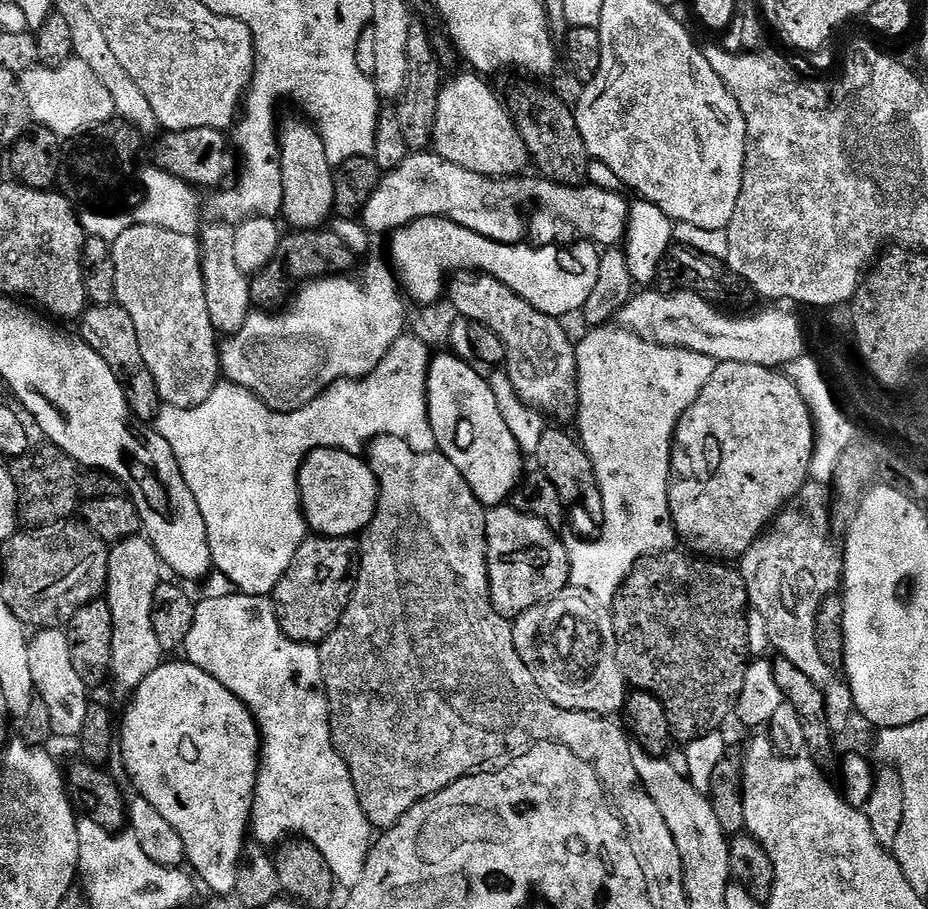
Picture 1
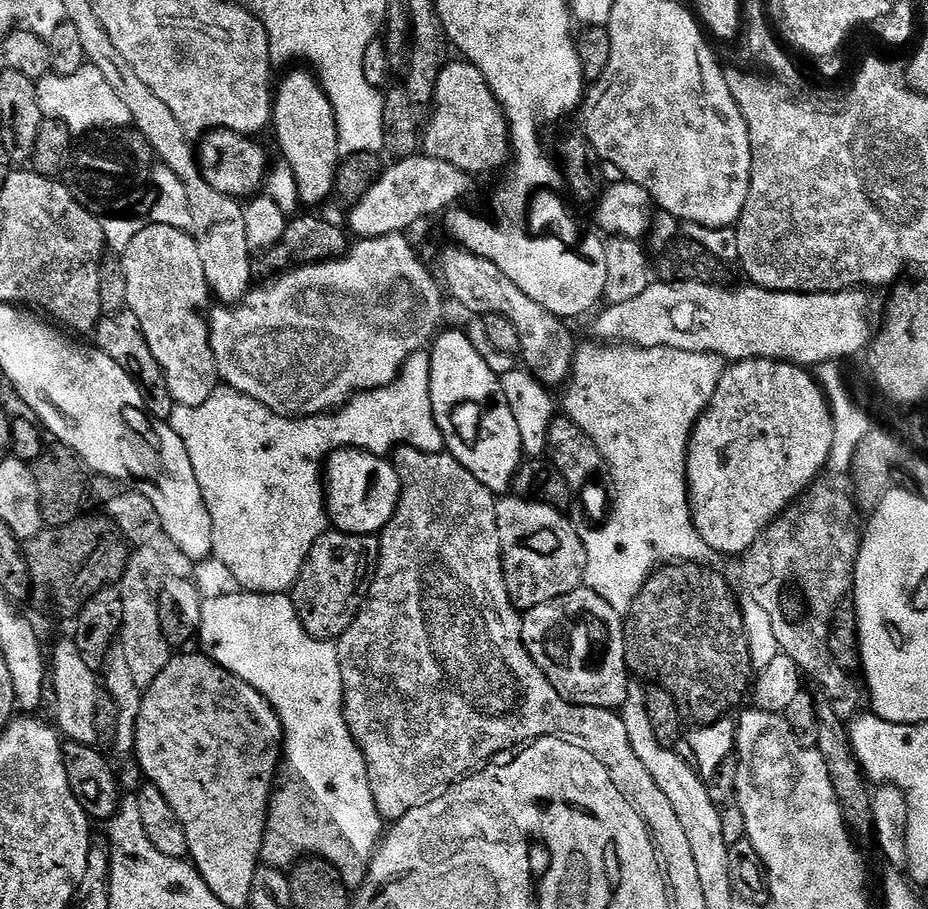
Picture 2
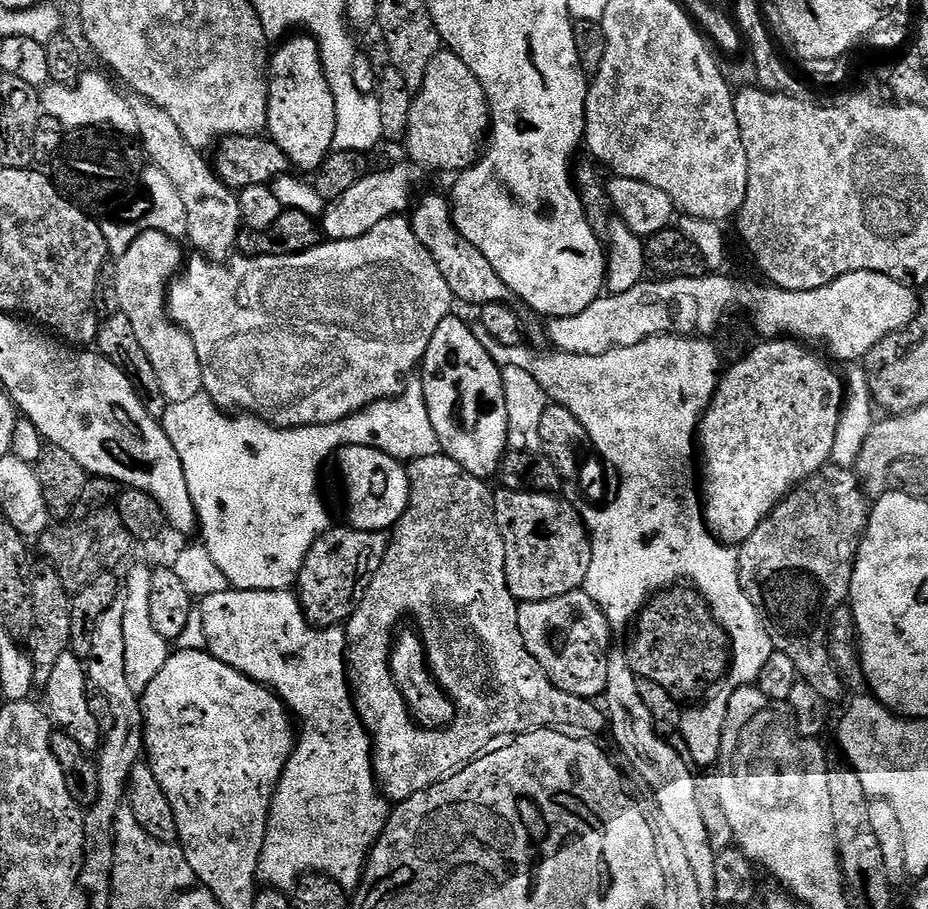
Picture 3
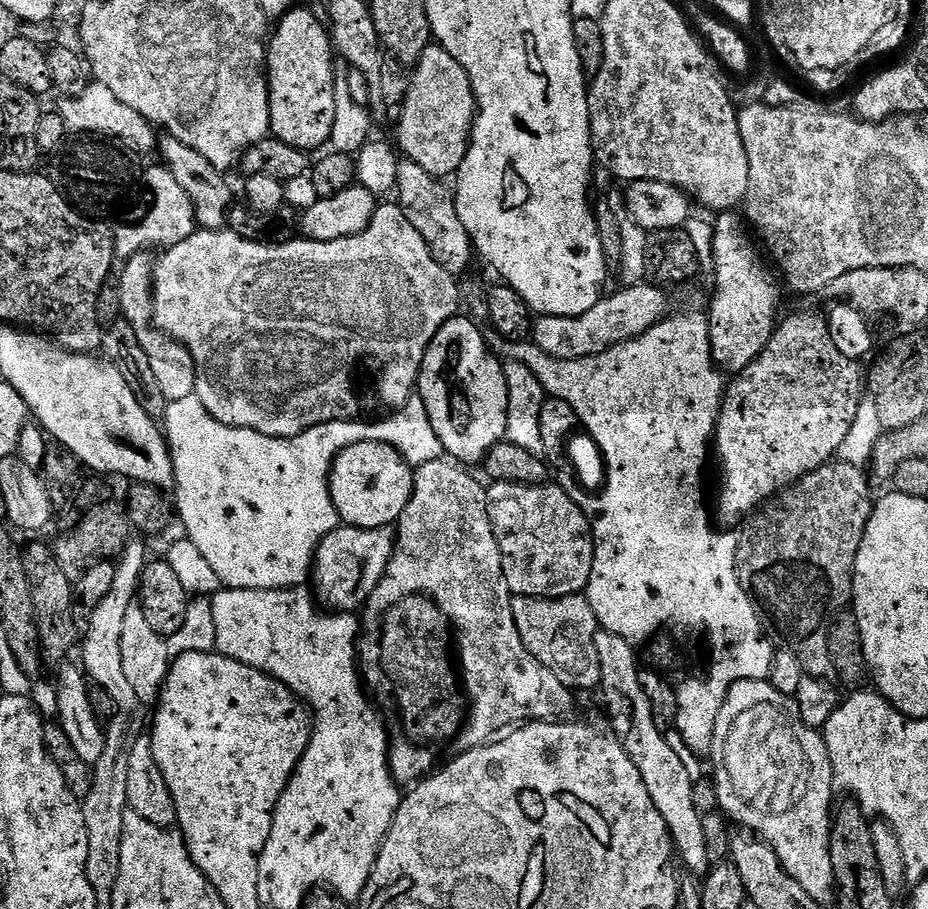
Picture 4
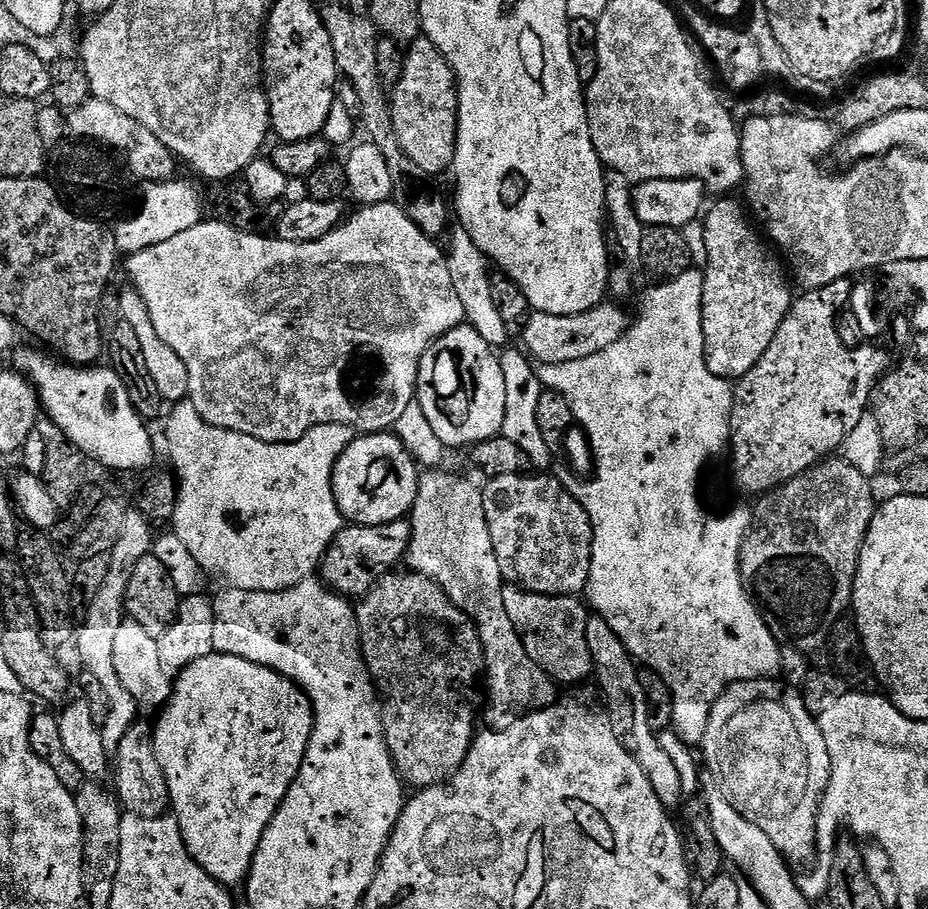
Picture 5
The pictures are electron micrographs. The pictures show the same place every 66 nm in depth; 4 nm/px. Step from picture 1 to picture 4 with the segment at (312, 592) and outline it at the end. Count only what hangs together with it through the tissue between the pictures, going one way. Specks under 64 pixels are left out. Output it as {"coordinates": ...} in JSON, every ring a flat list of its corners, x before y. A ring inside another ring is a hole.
{"coordinates":[[341,526,326,534,326,538,322,538,322,542,316,548,316,559,312,562,310,573,310,584,314,589,315,599,332,612,355,613,363,609,372,597,378,582,386,574,386,566,394,549,396,530,392,526,386,528]]}

